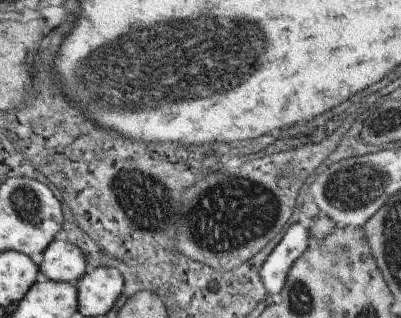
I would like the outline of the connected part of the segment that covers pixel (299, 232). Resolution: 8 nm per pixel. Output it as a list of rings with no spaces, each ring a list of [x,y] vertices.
[[[300,223],[293,224],[259,270],[267,294],[281,293],[292,264],[314,243],[310,230]]]

